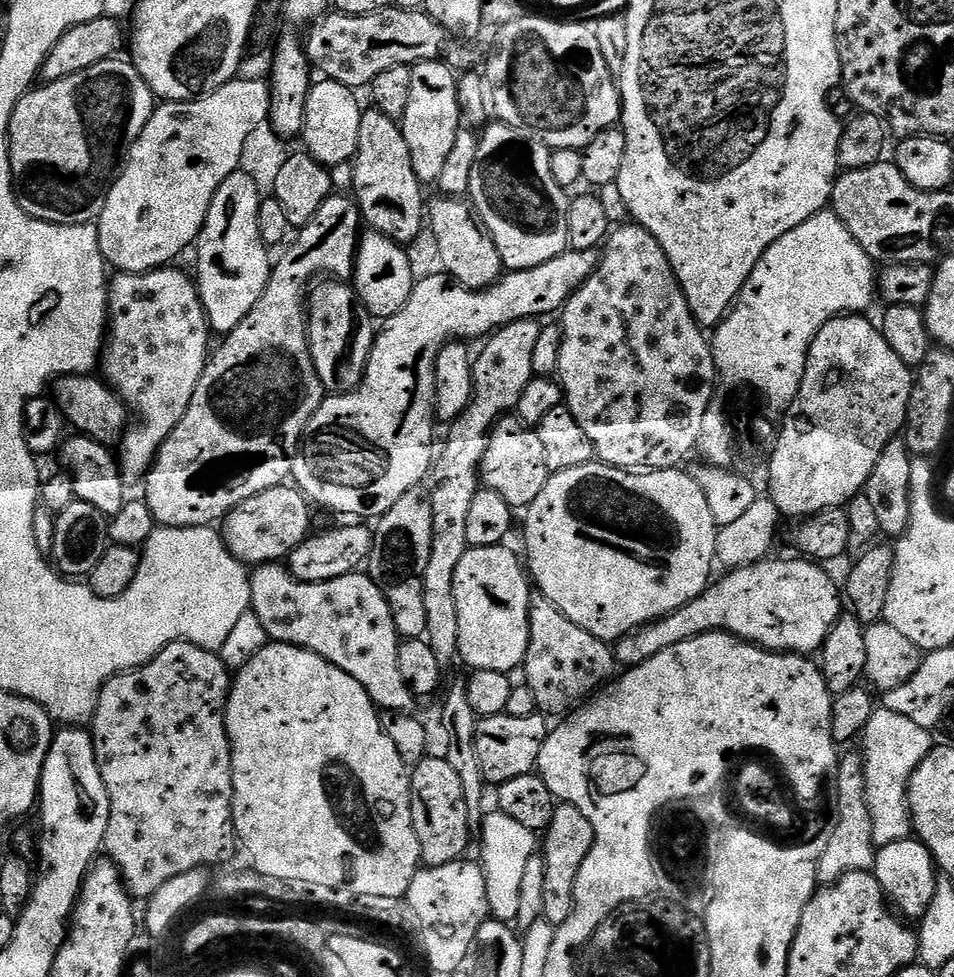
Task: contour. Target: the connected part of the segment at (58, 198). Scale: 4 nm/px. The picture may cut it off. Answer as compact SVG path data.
M113 58L98 62L98 66L90 66L90 70L81 70L79 74L70 74L70 78L62 78L58 82L49 84L41 83L33 87L14 106L14 114L10 118L8 127L8 157L10 158L10 170L15 184L16 199L20 201L22 210L33 220L45 220L51 224L90 224L99 221L102 210L106 206L106 198L114 186L122 165L128 159L128 151L134 146L134 142L142 134L146 122L150 122L152 112L158 107L158 97L150 90L150 86L138 74L138 70L127 59Z

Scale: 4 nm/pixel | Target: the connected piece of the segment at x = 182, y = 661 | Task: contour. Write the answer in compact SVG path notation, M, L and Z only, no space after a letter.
M185 640L174 642L163 648L149 664L134 668L130 672L120 675L104 683L100 692L96 712L92 715L90 731L92 745L98 762L98 770L102 774L102 782L106 782L106 794L110 798L110 822L106 826L106 838L103 851L108 852L107 859L120 870L120 878L124 881L125 888L133 897L149 898L154 895L160 886L175 875L200 869L211 869L211 864L216 864L228 851L234 848L234 829L232 826L232 755L228 731L224 721L224 712L228 708L228 689L230 687L230 672L220 661L221 657L205 648L194 646Z

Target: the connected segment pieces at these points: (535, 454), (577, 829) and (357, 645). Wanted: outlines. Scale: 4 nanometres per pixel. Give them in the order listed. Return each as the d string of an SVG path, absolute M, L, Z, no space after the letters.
M512 414L497 420L480 463L483 487L494 490L494 494L502 494L513 510L524 510L542 494L542 486L546 486L549 475L542 438L538 438L536 431Z
M557 803L554 818L542 836L542 855L546 862L546 894L544 895L543 919L551 924L560 925L570 918L574 906L574 882L578 878L578 870L582 870L582 862L592 849L594 842L594 826L590 826L590 818L582 814L573 804Z
M280 562L253 567L250 575L250 612L253 617L256 615L257 622L264 627L269 641L305 648L326 658L326 662L338 666L338 670L346 670L346 674L350 674L350 678L354 678L361 684L362 690L370 694L377 709L384 712L412 712L415 709L415 704L418 704L417 697L412 695L398 671L398 650L402 638L394 626L390 602L386 602L382 590L378 590L371 576L357 570L326 582L302 582L294 580L291 571Z

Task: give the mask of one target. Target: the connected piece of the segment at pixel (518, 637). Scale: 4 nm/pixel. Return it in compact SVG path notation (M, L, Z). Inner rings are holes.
M495 544L469 548L454 570L454 603L458 605L458 656L472 670L515 673L530 646L530 606L534 585L526 564L508 549Z

